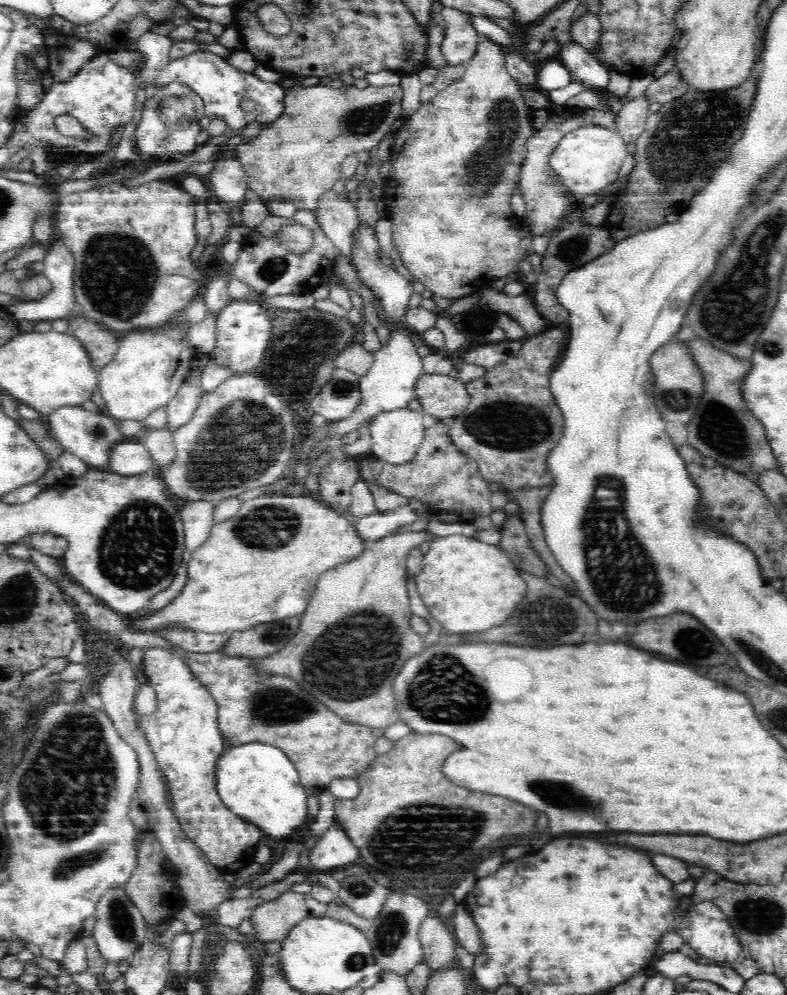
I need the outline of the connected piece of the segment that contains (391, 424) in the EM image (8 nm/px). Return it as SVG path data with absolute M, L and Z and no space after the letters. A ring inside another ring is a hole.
M408 408L385 411L369 423L374 457L389 464L411 462L424 442L424 412Z

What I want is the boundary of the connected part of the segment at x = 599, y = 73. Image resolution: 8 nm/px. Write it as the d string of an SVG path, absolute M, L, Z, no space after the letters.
M568 41L566 46L560 48L557 58L573 74L575 80L596 88L608 88L608 69L599 64L598 60L576 41Z

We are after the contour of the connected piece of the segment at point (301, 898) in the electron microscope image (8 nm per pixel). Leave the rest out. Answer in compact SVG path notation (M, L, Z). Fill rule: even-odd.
M284 892L276 900L260 904L249 919L255 928L258 942L284 940L289 930L307 917L324 917L328 906L314 900L311 894Z

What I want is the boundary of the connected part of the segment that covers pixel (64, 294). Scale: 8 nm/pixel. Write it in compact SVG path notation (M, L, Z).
M56 234L56 240L51 242L49 249L43 260L43 274L48 277L52 283L52 290L44 296L44 298L34 301L24 301L23 305L10 305L7 311L13 316L16 322L28 320L38 322L40 320L58 320L59 318L69 319L78 312L78 307L75 302L74 292L74 257L68 251L68 247L64 245L64 241Z

